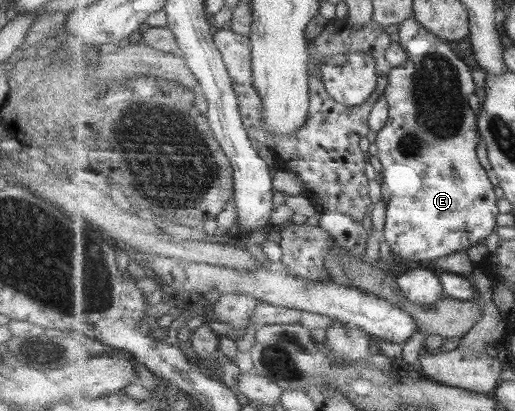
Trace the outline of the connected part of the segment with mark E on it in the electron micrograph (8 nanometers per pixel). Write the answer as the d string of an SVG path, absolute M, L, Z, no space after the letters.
M415 17L407 18L398 25L399 43L406 49L408 55L408 63L402 67L393 67L389 74L389 83L385 94L390 103L389 117L385 127L379 130L376 135L377 148L379 153L377 158L383 166L383 181L381 183L381 201L386 203L386 226L380 233L391 248L392 254L396 254L406 261L419 260L435 260L438 262L440 258L450 256L454 252L462 252L476 246L482 238L488 238L492 232L496 232L496 216L498 216L498 196L494 192L494 184L488 180L486 170L482 168L482 164L478 162L476 156L476 148L482 140L480 131L478 130L477 120L482 110L482 103L478 100L476 94L476 84L472 78L472 70L470 66L460 59L458 55L452 51L453 46L444 41L433 31L428 30L422 23L418 22Z

